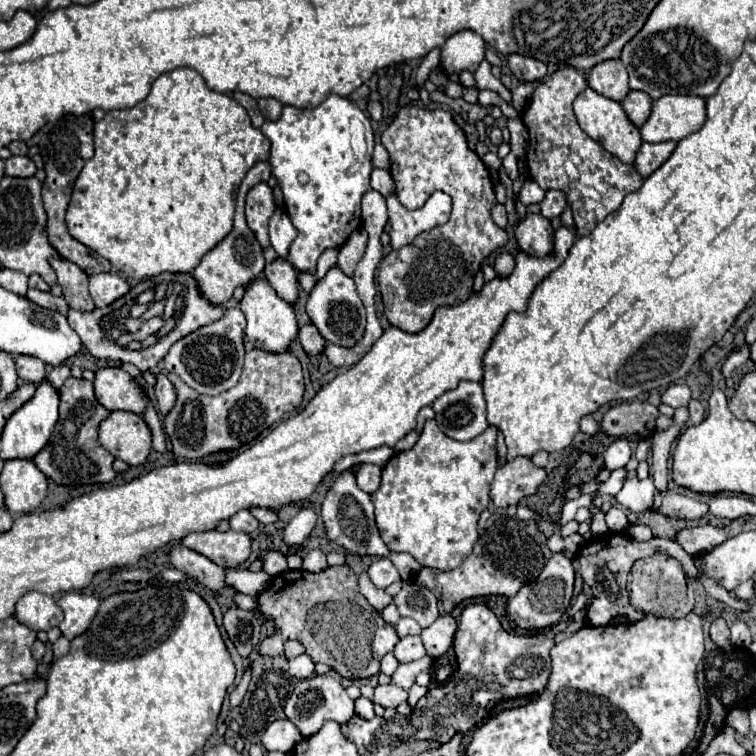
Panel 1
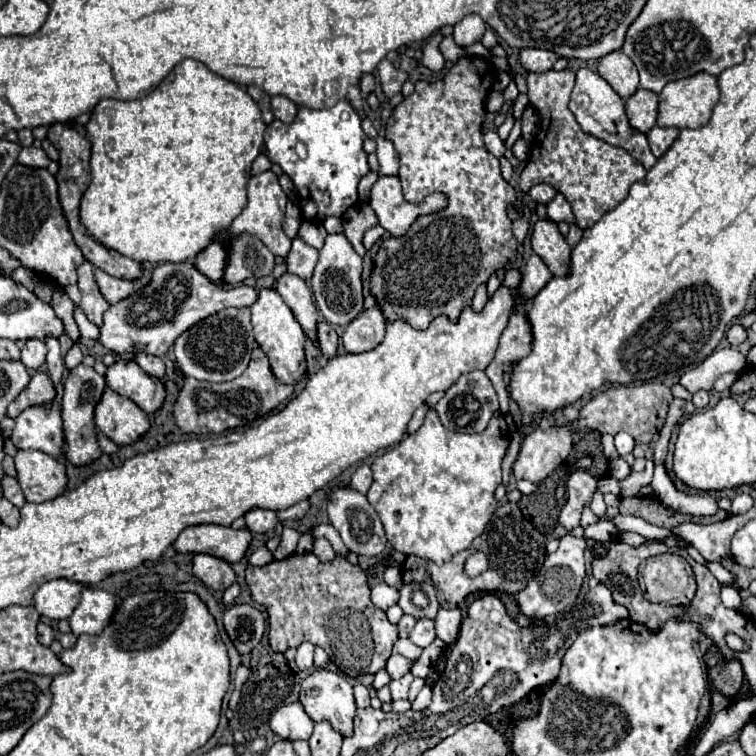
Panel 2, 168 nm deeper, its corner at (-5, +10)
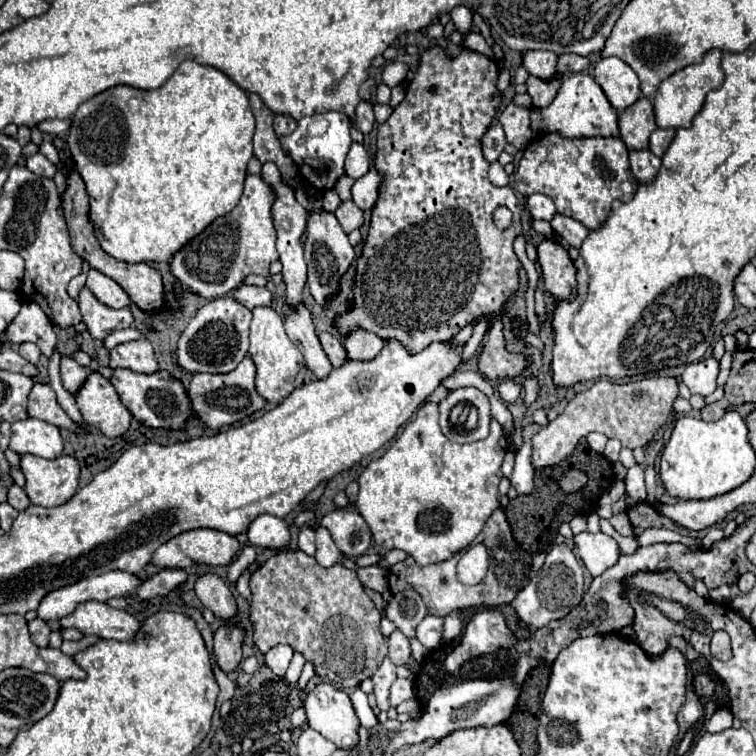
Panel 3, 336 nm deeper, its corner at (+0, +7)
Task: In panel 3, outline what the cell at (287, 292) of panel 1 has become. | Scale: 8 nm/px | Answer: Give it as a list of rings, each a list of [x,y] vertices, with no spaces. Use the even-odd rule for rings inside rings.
[[[297,305],[295,309],[285,307],[285,331],[289,335],[289,339],[299,347],[299,351],[305,357],[307,367],[313,371],[313,375],[317,379],[325,379],[333,365],[327,359],[317,335],[315,335],[315,327],[309,315],[309,309],[305,305]]]

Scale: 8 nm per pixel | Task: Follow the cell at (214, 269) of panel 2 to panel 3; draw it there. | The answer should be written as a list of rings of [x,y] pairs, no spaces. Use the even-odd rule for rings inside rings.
[[[247,175],[245,179],[245,189],[241,195],[239,205],[229,211],[227,215],[217,217],[209,227],[205,227],[197,237],[193,237],[187,245],[183,245],[169,261],[169,271],[171,275],[177,277],[177,281],[187,287],[189,291],[205,297],[205,299],[215,299],[231,293],[237,289],[247,275],[269,275],[269,265],[279,259],[279,253],[275,249],[275,229],[271,221],[271,203],[273,203],[273,191],[269,185],[259,177],[259,175]]]

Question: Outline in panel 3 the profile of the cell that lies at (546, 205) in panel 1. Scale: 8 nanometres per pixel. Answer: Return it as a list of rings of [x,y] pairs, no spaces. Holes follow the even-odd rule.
[[[555,215],[553,221],[551,221],[551,227],[575,249],[581,247],[581,243],[587,239],[589,235],[589,229],[583,227],[579,221],[573,221],[571,217],[563,217],[563,215]]]

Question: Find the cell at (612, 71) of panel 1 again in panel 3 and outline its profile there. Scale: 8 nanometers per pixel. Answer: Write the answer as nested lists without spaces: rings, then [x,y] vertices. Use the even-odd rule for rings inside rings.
[[[619,57],[601,59],[593,69],[593,77],[617,113],[625,111],[643,97],[639,77]]]

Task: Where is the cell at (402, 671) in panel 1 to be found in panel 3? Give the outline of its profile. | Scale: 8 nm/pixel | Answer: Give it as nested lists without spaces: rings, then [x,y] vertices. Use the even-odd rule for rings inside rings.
[[[385,657],[381,667],[377,669],[377,673],[371,677],[373,683],[375,683],[373,693],[376,697],[377,706],[381,711],[388,711],[390,708],[389,689],[391,683],[395,681],[395,673],[397,673],[397,667]]]

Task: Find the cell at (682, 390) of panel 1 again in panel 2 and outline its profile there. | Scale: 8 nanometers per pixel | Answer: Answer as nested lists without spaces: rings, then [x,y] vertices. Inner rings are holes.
[[[736,348],[716,350],[700,366],[684,372],[680,378],[680,384],[690,392],[712,390],[718,376],[726,372],[738,372],[742,368],[746,368],[746,358]]]

